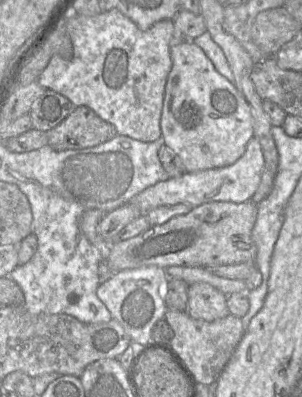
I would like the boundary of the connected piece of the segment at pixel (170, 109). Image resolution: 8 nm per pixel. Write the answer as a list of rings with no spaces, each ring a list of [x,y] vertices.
[[[174,41],[170,48],[172,69],[168,74],[161,114],[161,141],[181,159],[186,172],[221,168],[235,163],[253,138],[250,107],[236,86],[221,75],[204,51],[193,41]]]

